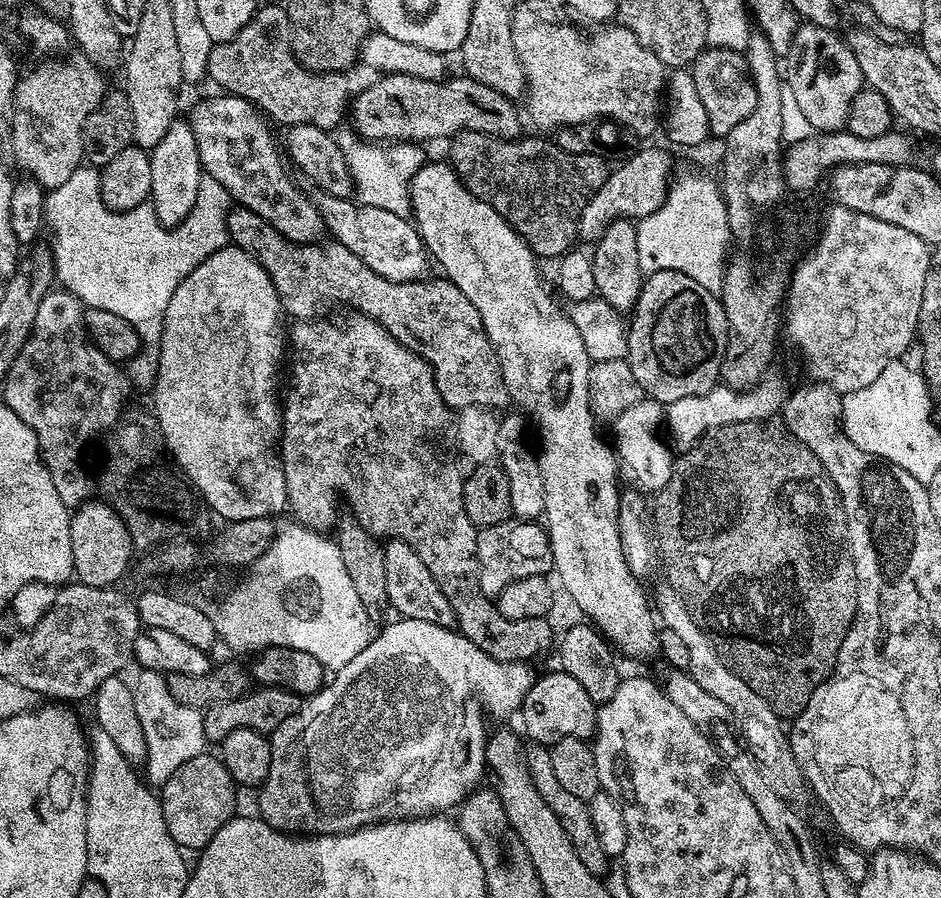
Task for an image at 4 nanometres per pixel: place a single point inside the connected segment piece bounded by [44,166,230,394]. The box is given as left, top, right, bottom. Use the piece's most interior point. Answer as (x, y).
(127, 263)

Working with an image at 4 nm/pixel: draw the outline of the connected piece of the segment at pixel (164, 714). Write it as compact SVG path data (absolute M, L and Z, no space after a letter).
M129 660L118 675L128 688L135 718L144 740L145 777L149 783L162 786L173 779L187 761L201 755L206 747L203 713L194 707L183 706L169 692L163 673L143 669L135 660Z

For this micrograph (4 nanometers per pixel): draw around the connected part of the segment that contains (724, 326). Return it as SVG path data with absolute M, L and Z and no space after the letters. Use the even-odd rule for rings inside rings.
M658 270L651 273L641 283L636 307L630 313L626 331L626 359L630 370L634 370L634 378L638 378L638 386L644 391L645 397L655 400L661 406L667 406L678 402L680 398L697 396L717 387L728 345L728 319L719 295L706 290L706 286L698 286L698 282L686 278L686 274L678 270Z

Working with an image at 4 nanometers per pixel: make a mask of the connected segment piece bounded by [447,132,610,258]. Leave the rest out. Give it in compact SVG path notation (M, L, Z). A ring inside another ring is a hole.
M458 132L451 137L450 144L454 147L449 150L447 159L453 170L458 174L464 188L474 194L474 198L482 198L517 234L530 246L530 250L537 257L552 256L559 258L569 251L570 246L577 243L580 230L580 215L590 202L590 198L606 182L610 171L609 165L604 165L604 156L594 153L567 153L551 139L548 140L504 140L501 136L488 136L484 132ZM464 167L476 172L476 184L472 176Z

